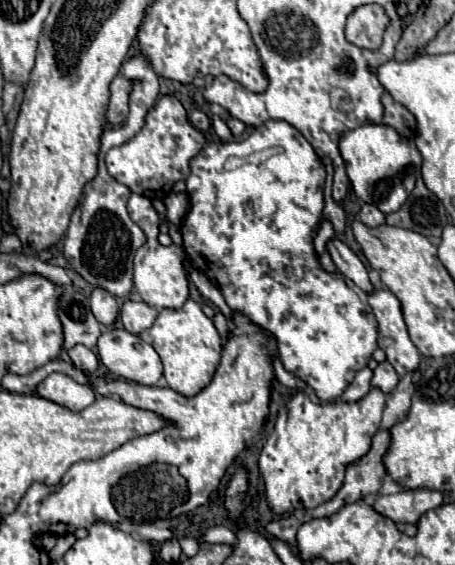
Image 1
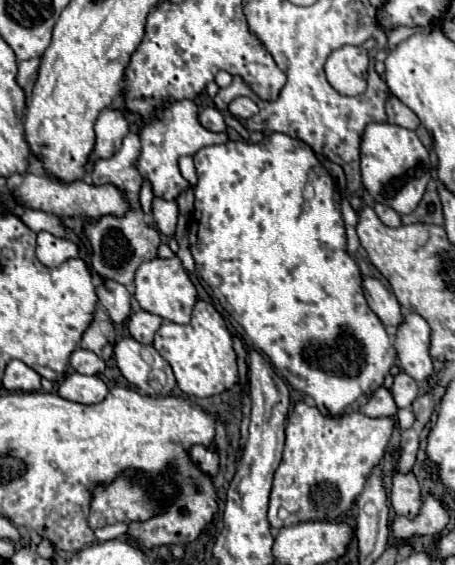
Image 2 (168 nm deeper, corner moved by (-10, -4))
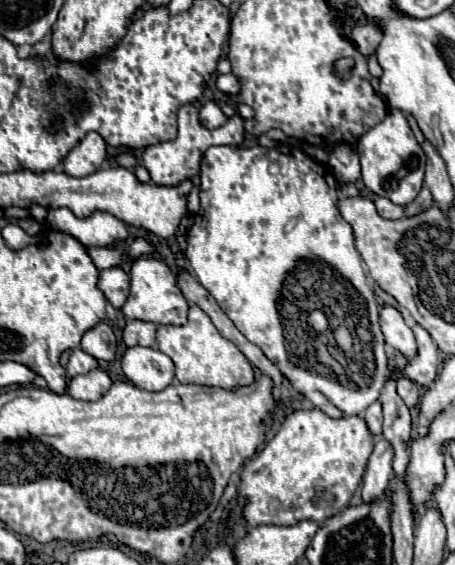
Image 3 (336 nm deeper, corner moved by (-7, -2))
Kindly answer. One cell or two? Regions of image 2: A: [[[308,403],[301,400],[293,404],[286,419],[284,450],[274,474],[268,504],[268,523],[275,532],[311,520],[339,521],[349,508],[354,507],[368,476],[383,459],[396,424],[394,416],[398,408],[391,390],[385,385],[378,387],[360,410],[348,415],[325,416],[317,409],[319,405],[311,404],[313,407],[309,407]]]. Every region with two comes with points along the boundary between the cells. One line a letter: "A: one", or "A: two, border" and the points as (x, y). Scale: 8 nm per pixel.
A: two, border (361, 409), (372, 417), (393, 417)

